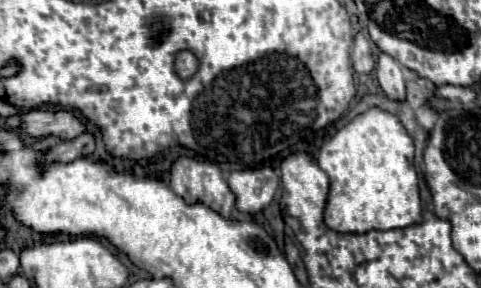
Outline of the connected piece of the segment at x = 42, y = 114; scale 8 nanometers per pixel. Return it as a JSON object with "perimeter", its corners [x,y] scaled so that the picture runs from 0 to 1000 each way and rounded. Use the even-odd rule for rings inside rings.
{"perimeter":[[[67,378],[42,399],[46,399],[46,448],[62,476],[116,469],[133,490],[146,490],[179,448],[179,427],[137,378],[121,378],[121,385]]]}

